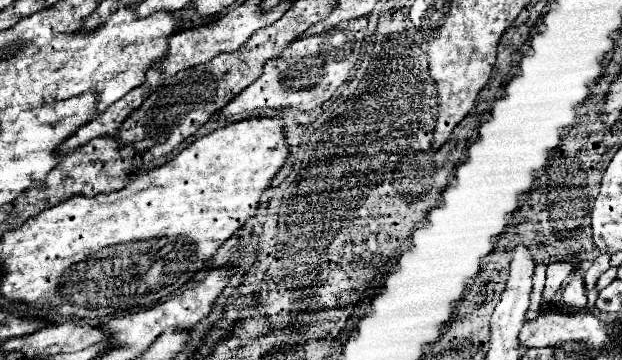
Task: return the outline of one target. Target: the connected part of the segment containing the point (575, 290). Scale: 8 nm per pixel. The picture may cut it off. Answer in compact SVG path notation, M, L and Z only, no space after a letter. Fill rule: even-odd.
M576 263L576 269L572 271L572 281L566 285L564 297L562 297L562 301L572 309L586 307L586 287L584 287L582 275L584 275L584 271L582 271L580 263Z

